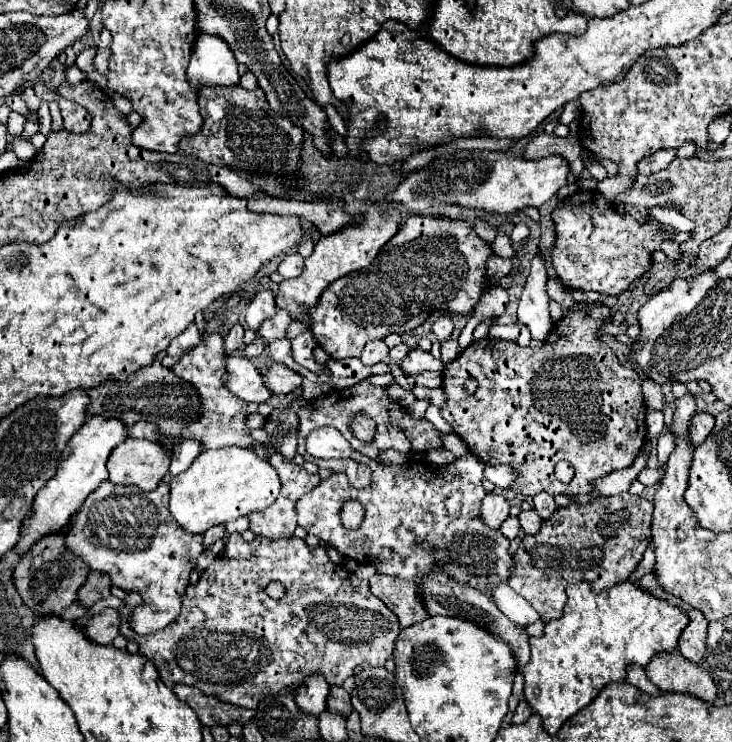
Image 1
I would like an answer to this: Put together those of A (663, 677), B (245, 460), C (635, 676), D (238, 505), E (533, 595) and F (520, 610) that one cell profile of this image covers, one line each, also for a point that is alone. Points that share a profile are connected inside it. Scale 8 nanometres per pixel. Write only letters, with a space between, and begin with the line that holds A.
A
B D
C
E
F

